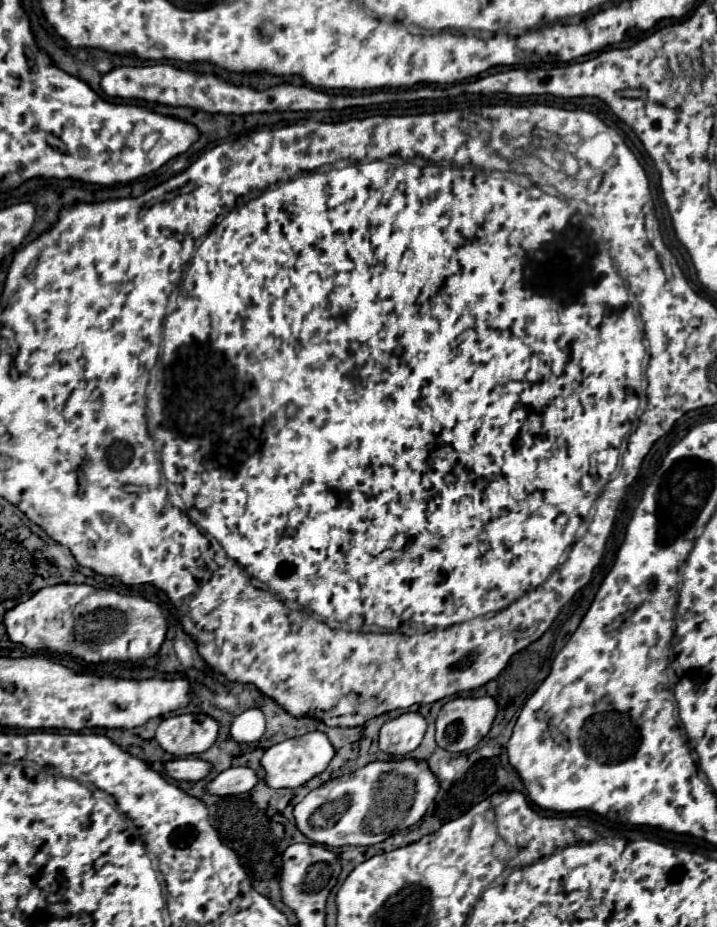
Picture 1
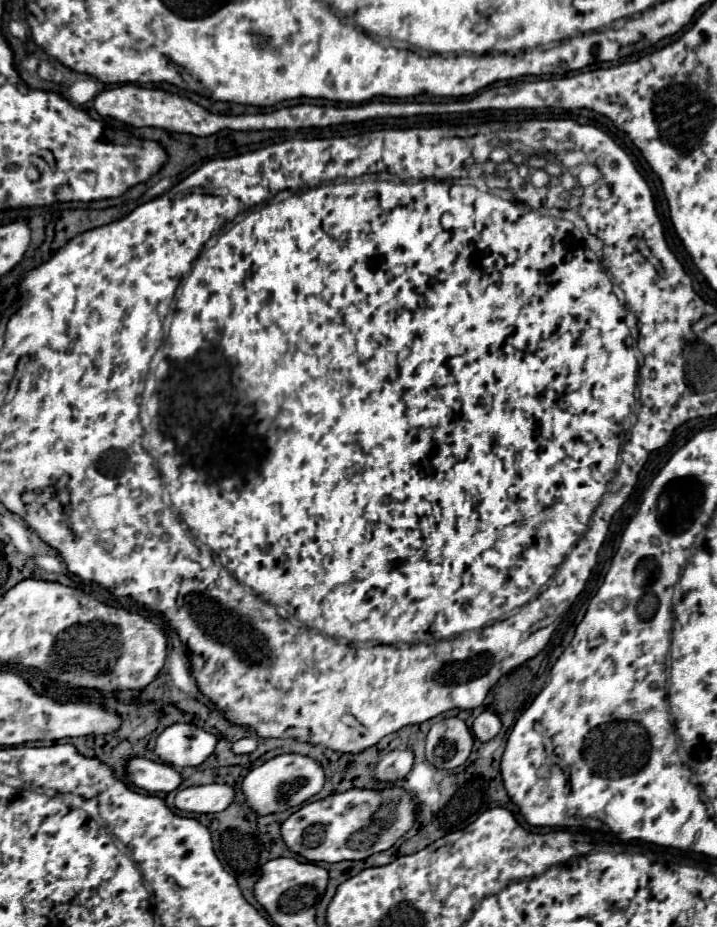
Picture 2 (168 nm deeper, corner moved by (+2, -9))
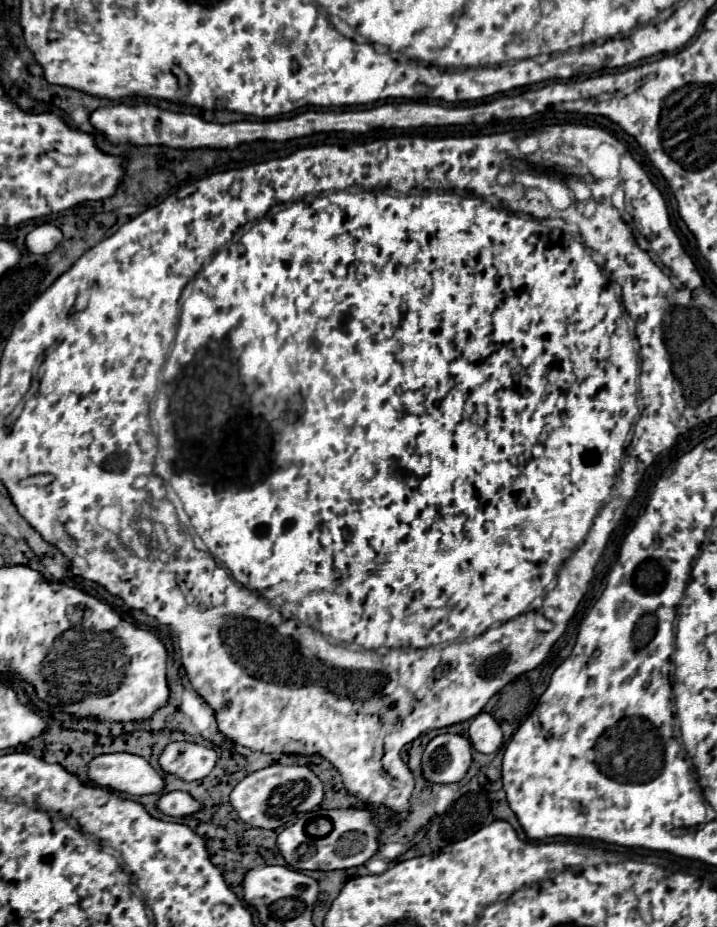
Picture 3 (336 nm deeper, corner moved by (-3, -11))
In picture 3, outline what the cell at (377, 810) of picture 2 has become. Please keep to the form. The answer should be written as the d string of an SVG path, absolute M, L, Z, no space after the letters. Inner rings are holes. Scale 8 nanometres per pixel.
M334 808L334 810L314 810L304 814L296 824L288 826L278 834L278 850L286 862L296 870L338 870L354 868L370 860L380 848L380 828L374 824L372 810L368 808ZM326 818L330 822L328 834L316 834L314 822Z

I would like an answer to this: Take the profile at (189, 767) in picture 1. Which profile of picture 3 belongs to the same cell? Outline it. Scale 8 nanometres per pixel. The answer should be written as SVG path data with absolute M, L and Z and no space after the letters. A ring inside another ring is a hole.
M118 752L104 754L90 762L88 776L98 786L110 786L128 794L156 794L164 788L164 776L156 772L148 760L136 754Z

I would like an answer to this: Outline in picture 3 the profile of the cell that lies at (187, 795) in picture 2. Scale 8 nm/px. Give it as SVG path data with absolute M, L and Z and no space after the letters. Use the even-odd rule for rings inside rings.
M168 792L160 798L158 808L168 816L190 816L202 808L202 802L188 792Z

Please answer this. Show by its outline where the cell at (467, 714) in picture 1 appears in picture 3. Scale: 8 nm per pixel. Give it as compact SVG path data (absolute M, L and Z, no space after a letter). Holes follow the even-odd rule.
M462 734L434 736L422 756L426 780L434 784L450 784L464 778L472 764L472 746Z

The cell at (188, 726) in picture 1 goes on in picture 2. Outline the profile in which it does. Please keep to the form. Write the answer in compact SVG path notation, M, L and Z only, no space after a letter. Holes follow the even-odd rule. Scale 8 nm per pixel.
M173 724L161 732L155 754L171 766L199 766L215 750L215 736L195 724Z

